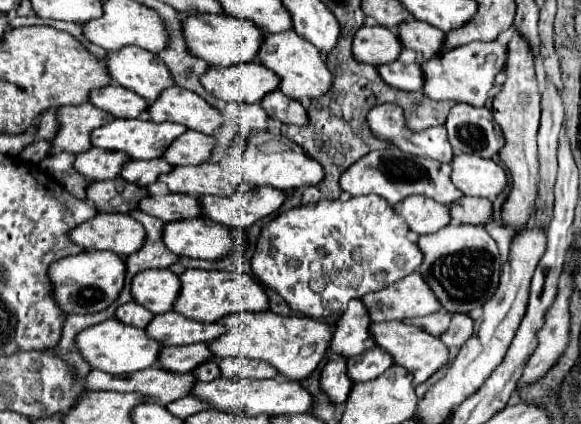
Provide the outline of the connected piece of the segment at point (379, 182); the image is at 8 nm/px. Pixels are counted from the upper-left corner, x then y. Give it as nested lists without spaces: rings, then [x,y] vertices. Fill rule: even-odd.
[[[391,146],[381,152],[371,152],[369,156],[357,160],[345,174],[341,174],[341,188],[351,196],[365,196],[365,194],[379,194],[391,204],[399,204],[401,200],[423,194],[427,198],[433,198],[441,204],[457,202],[463,194],[455,188],[451,182],[451,164],[443,164],[429,158],[417,158],[411,154],[405,154],[403,150]]]

